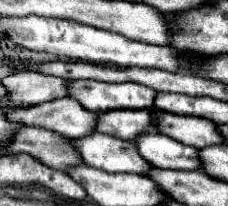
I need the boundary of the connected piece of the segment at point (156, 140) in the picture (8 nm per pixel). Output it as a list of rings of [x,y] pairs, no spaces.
[[[146,132],[144,136],[136,136],[134,144],[140,156],[154,168],[170,168],[170,170],[198,170],[200,168],[196,148],[170,140],[164,134]]]

